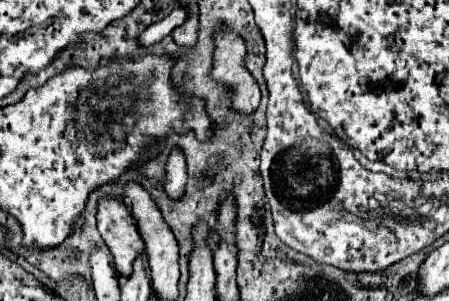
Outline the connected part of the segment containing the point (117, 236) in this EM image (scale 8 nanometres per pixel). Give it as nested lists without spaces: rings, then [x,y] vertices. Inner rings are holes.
[[[101,198],[97,206],[97,228],[113,254],[117,272],[129,276],[133,260],[145,252],[129,208],[117,198]]]

